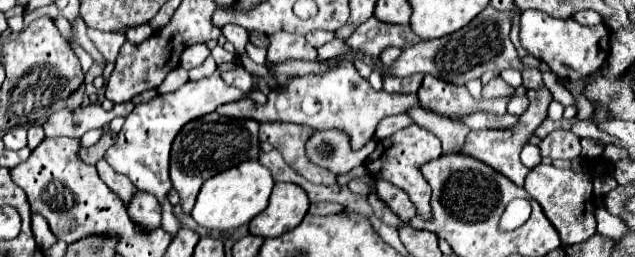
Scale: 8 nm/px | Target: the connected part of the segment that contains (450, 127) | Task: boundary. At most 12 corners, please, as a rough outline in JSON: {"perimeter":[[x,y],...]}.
{"perimeter":[[420,109],[408,115],[440,137],[444,153],[460,151],[466,125]]}

